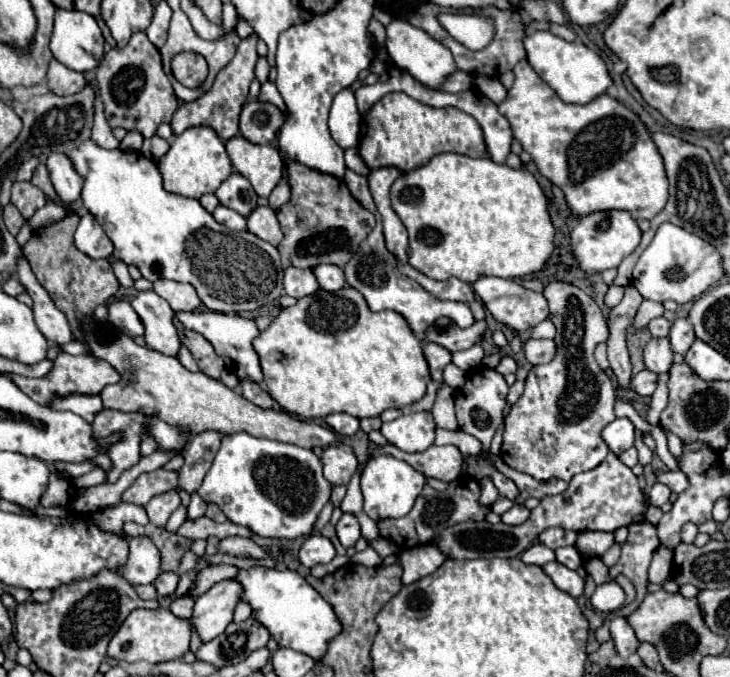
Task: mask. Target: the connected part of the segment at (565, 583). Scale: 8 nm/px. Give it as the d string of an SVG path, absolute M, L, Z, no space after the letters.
M549 562L549 564L543 566L543 570L545 570L545 574L553 580L553 584L559 590L571 594L573 598L579 598L583 594L585 582L583 582L583 578L575 570L569 570L567 566L563 566L559 562Z

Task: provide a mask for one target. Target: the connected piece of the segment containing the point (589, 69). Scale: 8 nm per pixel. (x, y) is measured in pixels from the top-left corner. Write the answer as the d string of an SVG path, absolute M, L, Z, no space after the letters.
M535 30L529 32L525 38L525 50L527 60L533 66L533 70L559 94L563 102L569 104L589 104L597 96L605 94L607 88L613 84L605 60L587 48L583 42L567 42L551 32Z

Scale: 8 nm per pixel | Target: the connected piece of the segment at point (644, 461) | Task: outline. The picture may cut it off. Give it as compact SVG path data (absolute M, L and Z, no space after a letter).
M637 432L635 448L639 450L639 464L641 464L641 466L647 466L647 464L651 462L651 458L653 458L653 452L643 444L643 440L641 440L641 432Z

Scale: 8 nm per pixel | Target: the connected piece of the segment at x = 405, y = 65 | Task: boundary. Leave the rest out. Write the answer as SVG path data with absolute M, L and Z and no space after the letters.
M397 18L387 26L387 52L399 68L403 68L415 80L419 80L421 84L429 88L439 88L443 78L457 70L451 52L443 44L439 44L435 38L427 36L427 32L423 32L421 28L415 28L407 20Z

